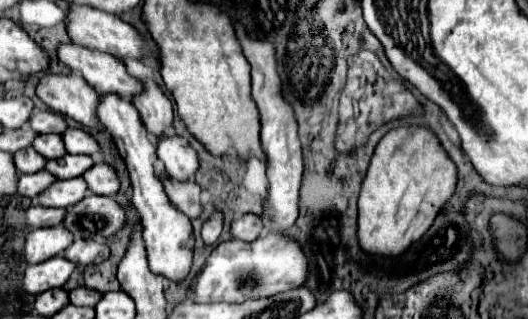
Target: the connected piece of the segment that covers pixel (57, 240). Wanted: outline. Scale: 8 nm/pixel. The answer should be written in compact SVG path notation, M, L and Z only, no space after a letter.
M63 225L33 229L25 241L25 259L27 263L43 263L51 257L59 257L73 243L71 231Z

